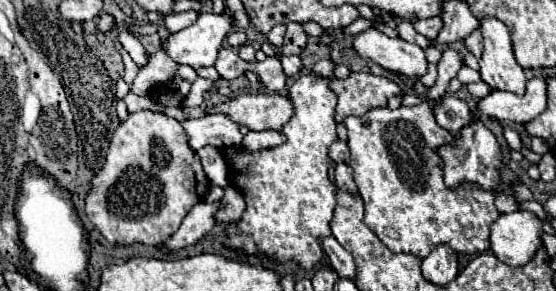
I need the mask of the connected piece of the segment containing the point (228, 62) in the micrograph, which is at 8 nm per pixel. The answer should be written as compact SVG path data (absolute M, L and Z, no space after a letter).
M221 48L216 59L214 67L218 70L218 74L226 80L234 80L240 74L244 74L248 70L248 62L244 62L236 50L229 48Z

